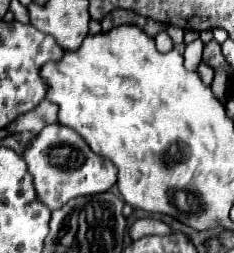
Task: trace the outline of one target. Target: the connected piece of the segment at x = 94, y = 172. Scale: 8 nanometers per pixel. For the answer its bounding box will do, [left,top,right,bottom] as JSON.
[25,125,117,209]

